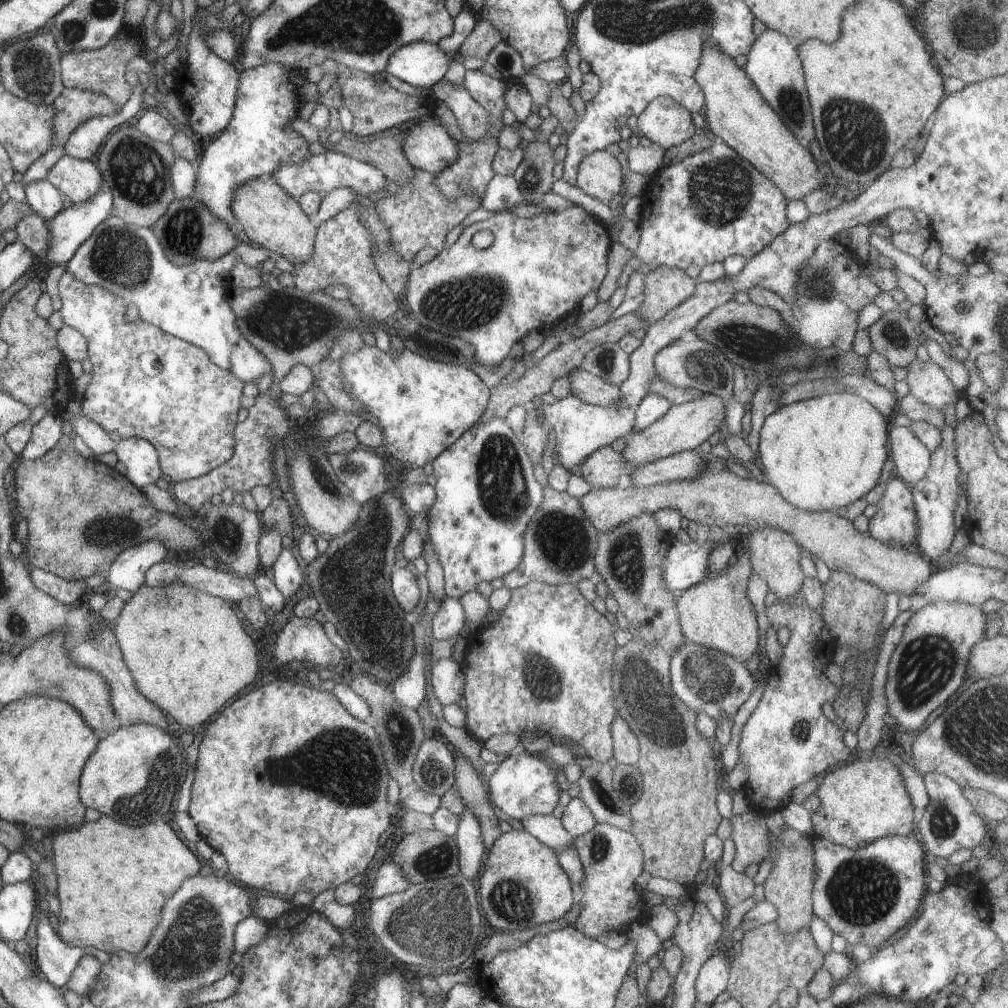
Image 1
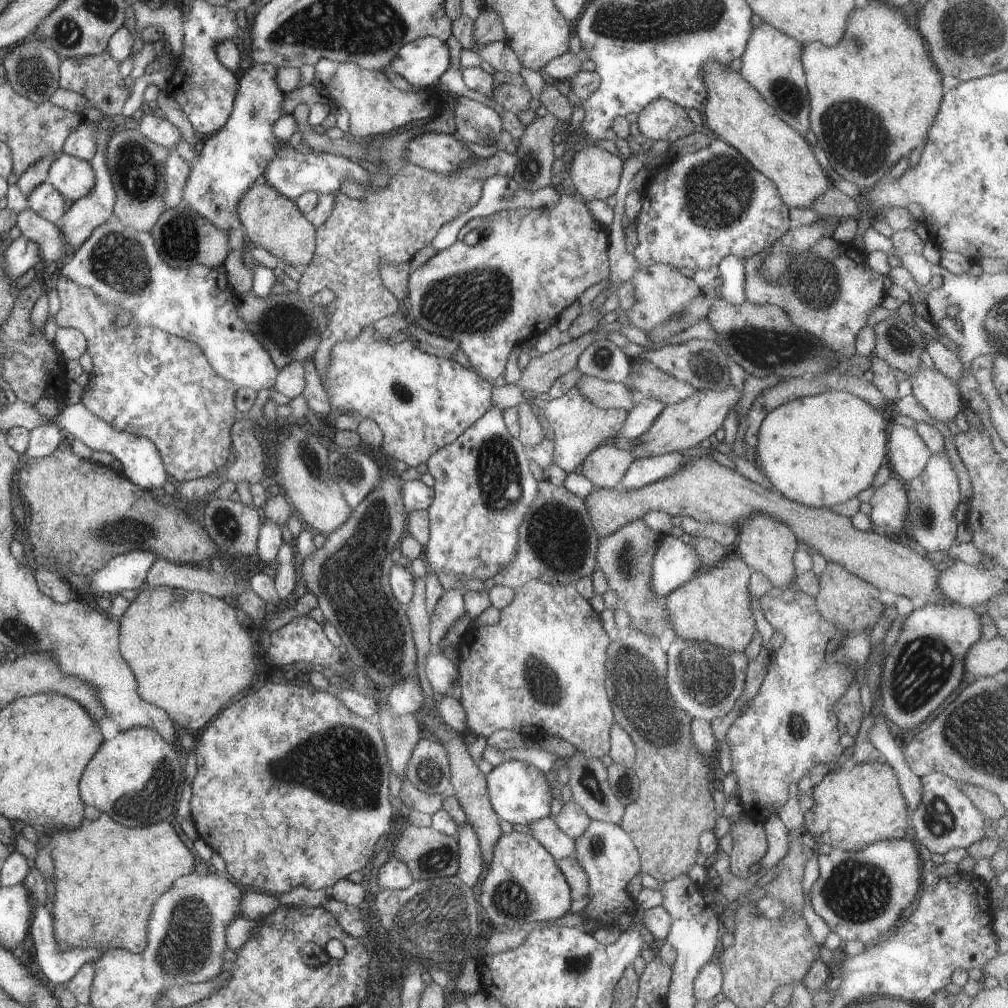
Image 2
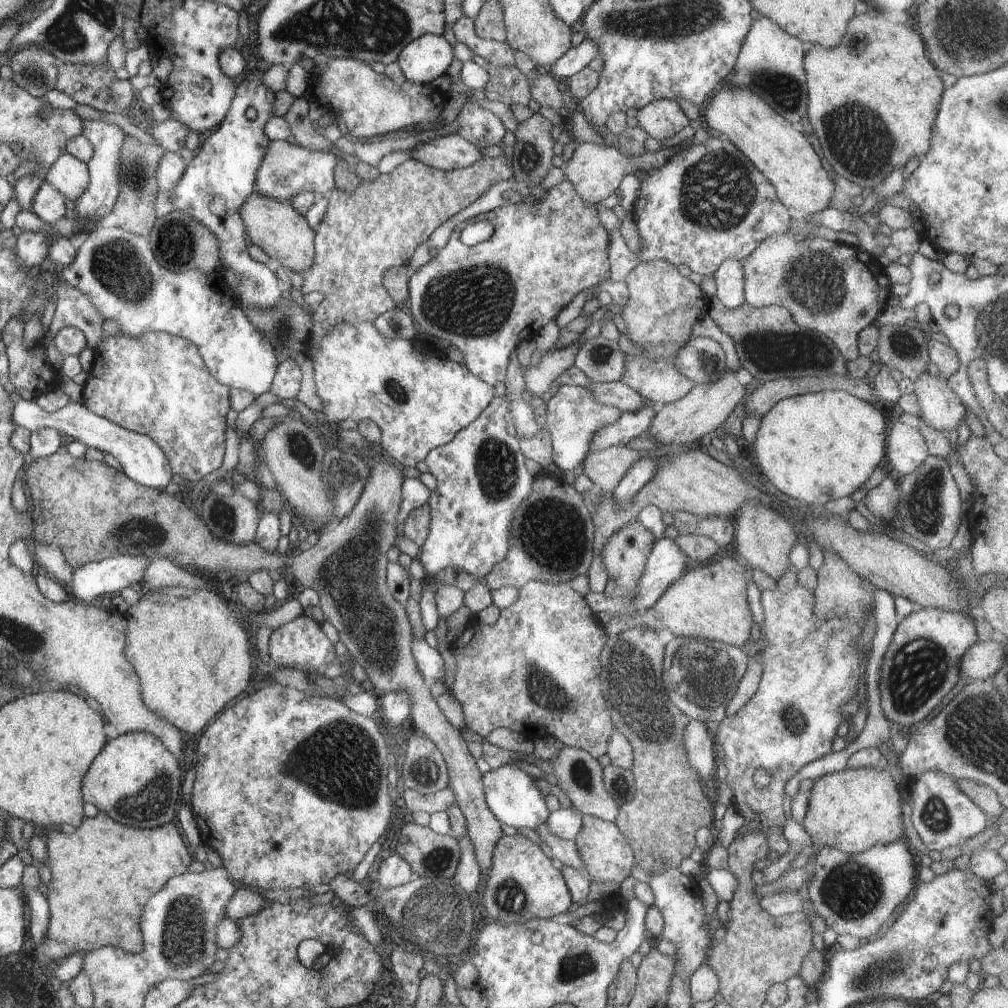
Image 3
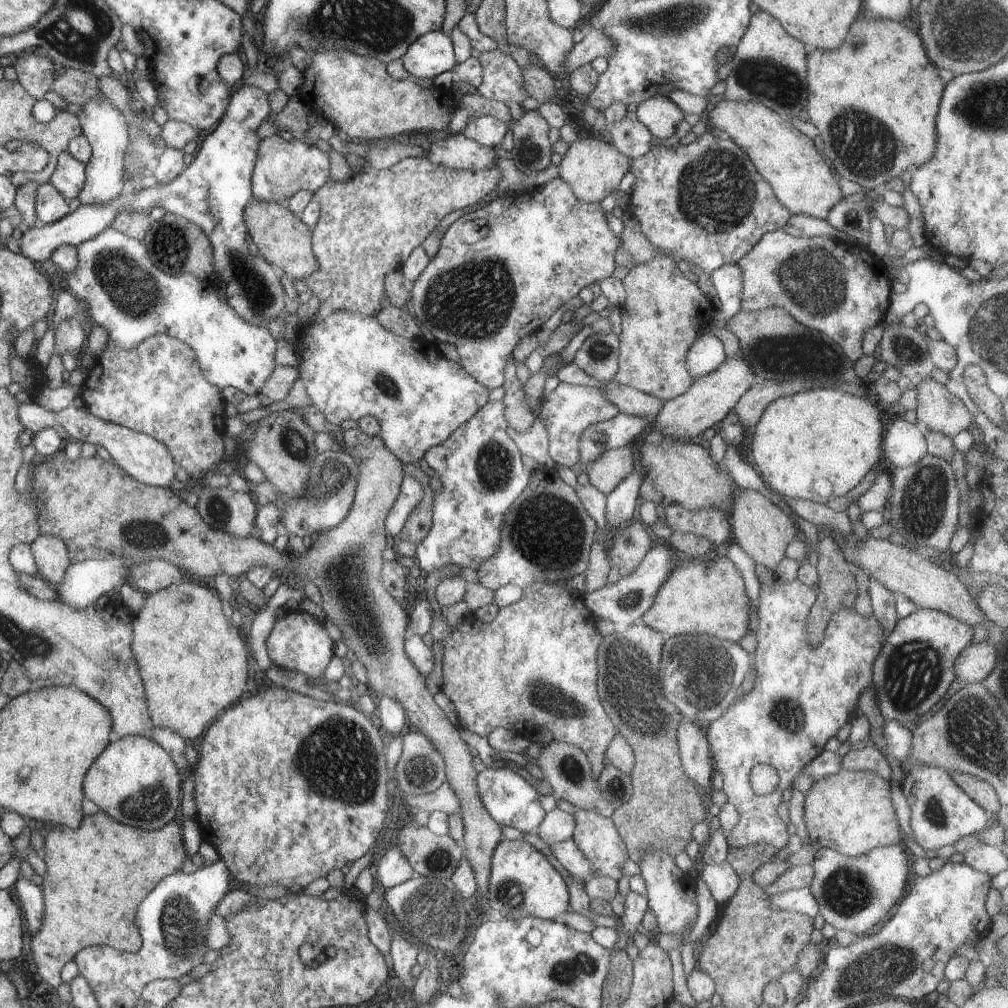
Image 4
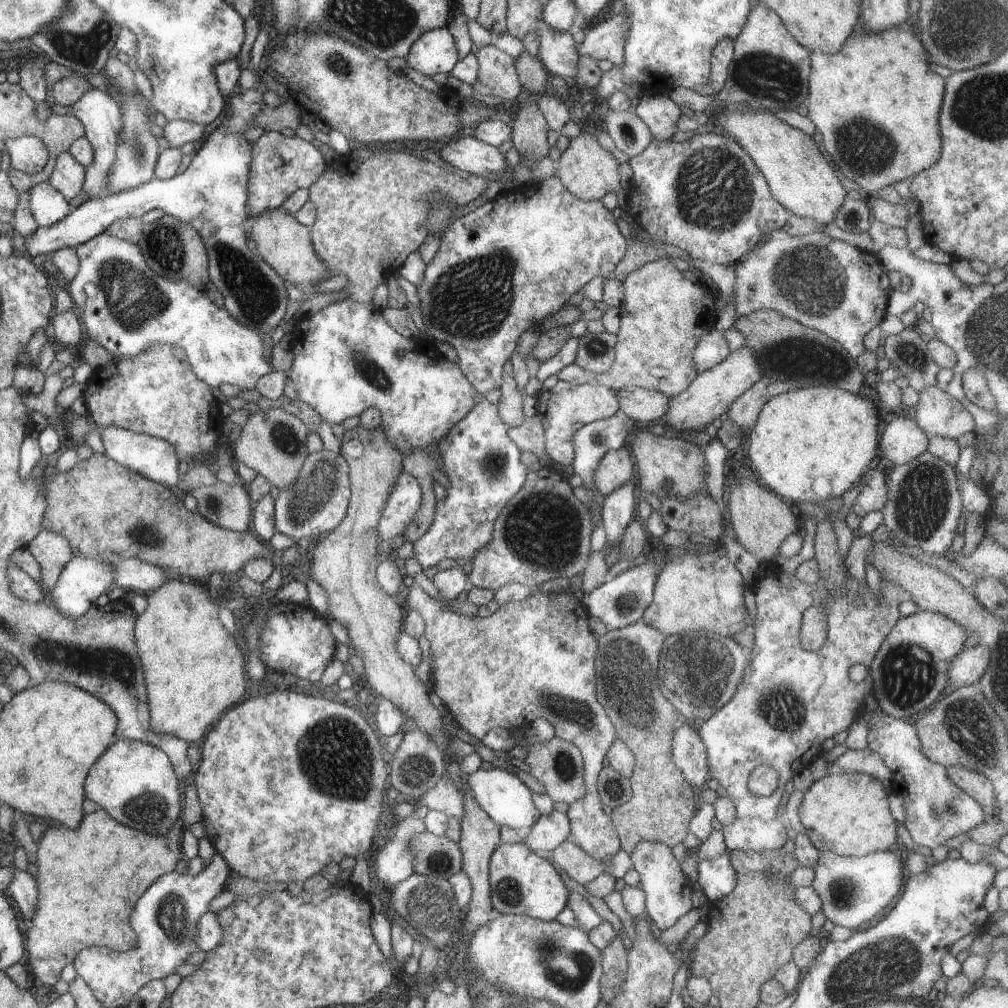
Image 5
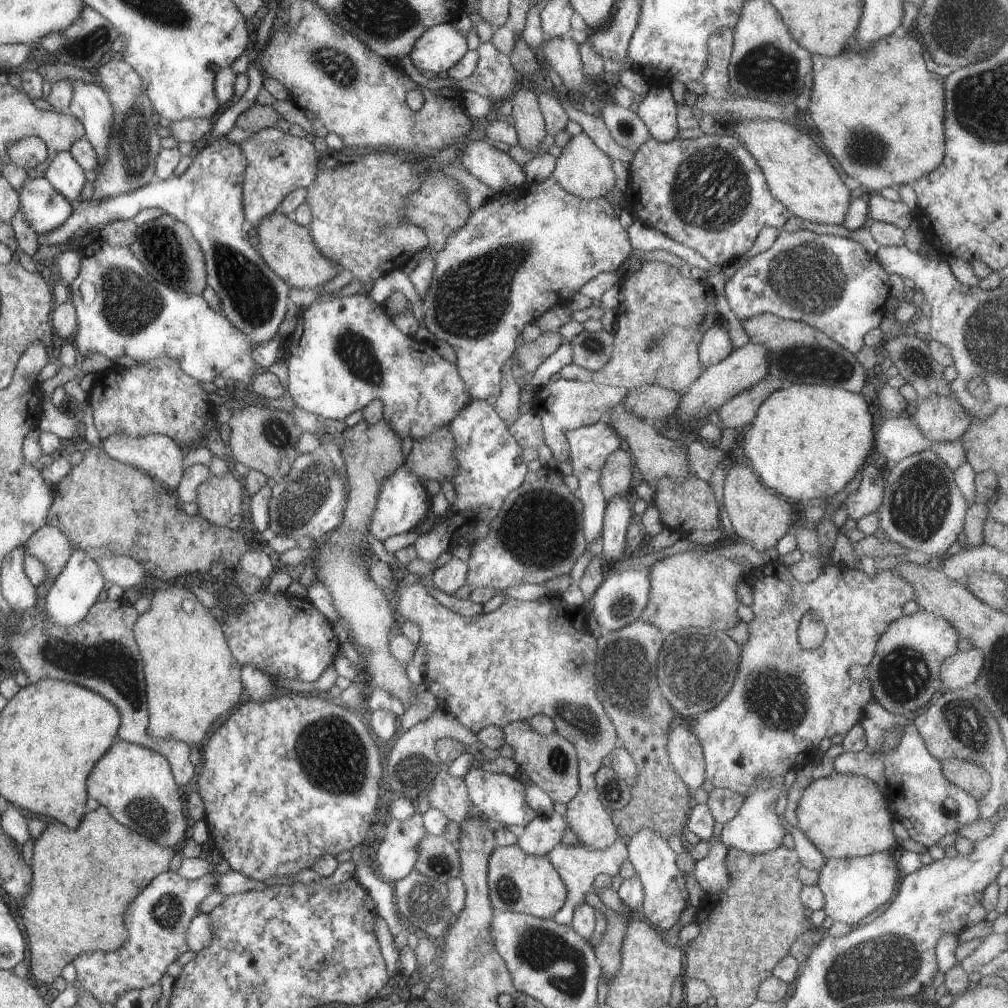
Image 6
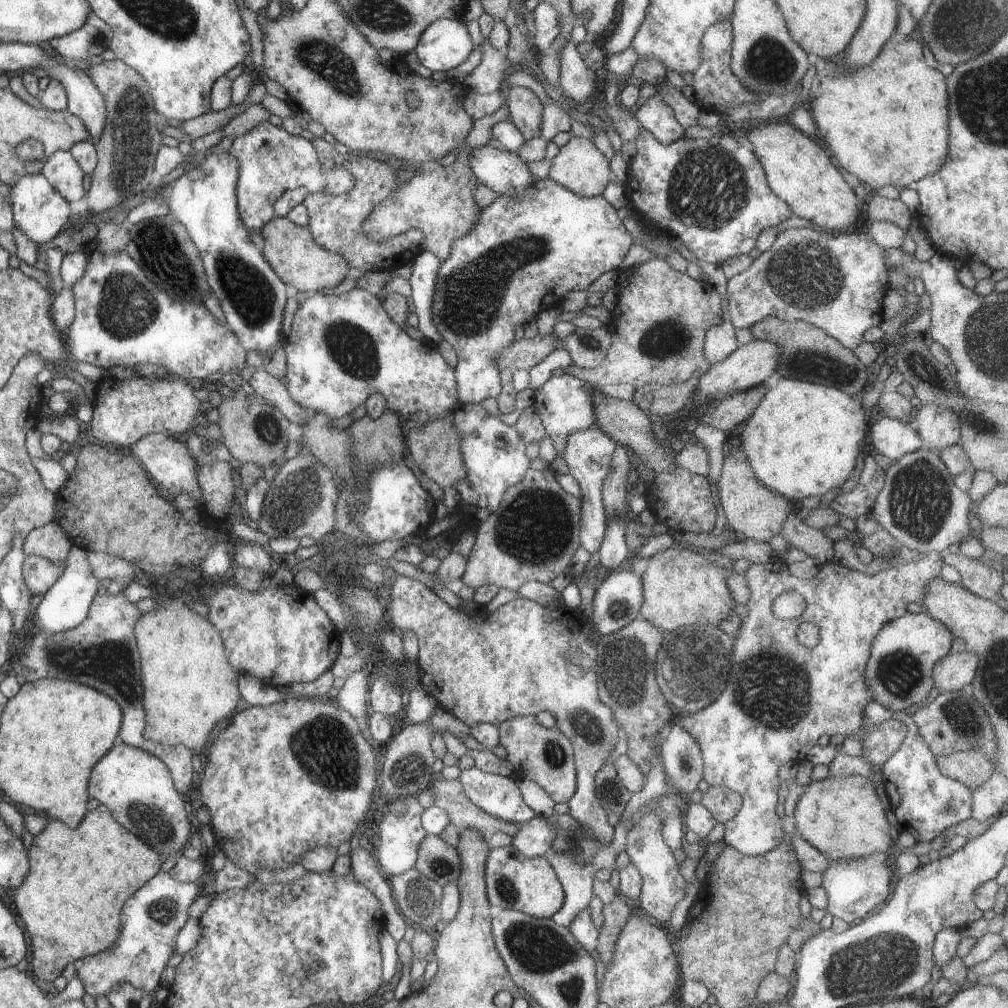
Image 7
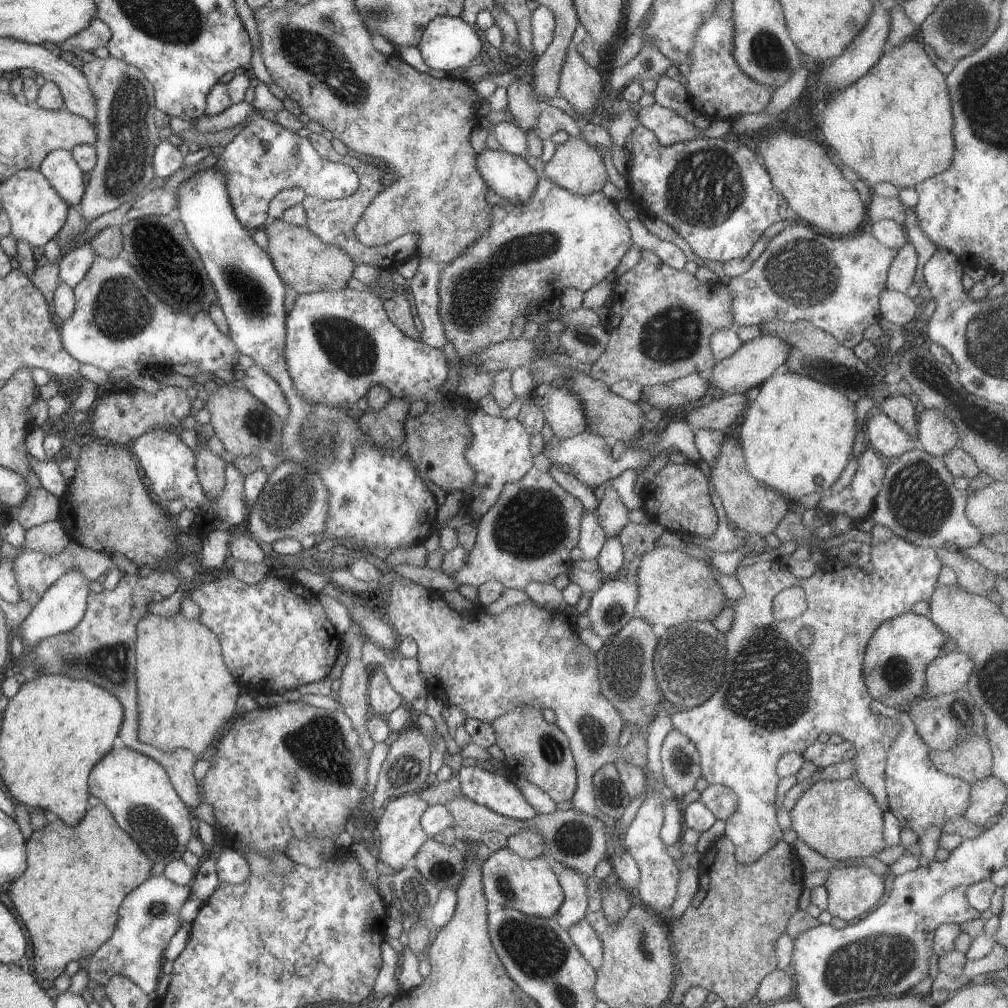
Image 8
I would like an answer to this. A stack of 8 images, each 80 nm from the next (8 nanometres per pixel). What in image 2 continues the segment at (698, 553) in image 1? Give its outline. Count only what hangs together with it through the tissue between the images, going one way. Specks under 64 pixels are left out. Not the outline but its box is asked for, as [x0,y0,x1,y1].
[651,533,700,597]

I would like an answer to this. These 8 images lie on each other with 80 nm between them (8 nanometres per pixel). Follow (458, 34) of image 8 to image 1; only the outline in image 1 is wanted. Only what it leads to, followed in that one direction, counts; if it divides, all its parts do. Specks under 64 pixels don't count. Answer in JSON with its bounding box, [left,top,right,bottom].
[385,41,451,88]

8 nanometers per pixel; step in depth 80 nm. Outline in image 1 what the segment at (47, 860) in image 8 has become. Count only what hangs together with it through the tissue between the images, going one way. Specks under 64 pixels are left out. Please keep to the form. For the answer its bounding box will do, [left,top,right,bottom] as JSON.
[53,816,200,955]

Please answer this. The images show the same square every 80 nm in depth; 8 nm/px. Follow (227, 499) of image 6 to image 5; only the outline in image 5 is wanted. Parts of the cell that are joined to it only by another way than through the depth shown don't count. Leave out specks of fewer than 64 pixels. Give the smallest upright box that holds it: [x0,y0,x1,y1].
[192,481,252,533]

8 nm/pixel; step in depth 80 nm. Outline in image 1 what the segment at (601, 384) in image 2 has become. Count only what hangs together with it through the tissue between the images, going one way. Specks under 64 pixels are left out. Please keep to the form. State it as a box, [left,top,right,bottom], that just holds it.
[570,371,619,407]

